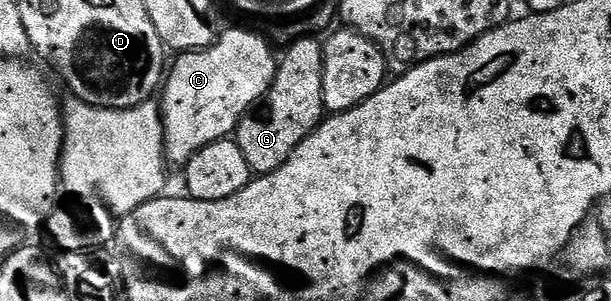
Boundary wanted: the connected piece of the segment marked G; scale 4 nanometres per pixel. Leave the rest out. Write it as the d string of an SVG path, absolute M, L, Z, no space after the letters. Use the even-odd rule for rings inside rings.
M309 35L287 46L285 57L279 58L276 78L273 79L264 100L255 106L236 125L236 146L246 155L253 174L263 175L282 167L286 159L306 139L326 116L322 99L322 59L324 46Z

